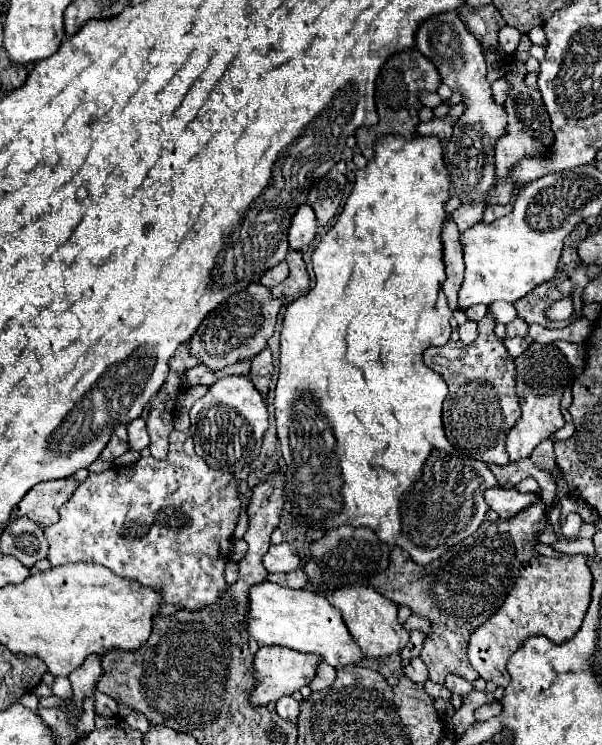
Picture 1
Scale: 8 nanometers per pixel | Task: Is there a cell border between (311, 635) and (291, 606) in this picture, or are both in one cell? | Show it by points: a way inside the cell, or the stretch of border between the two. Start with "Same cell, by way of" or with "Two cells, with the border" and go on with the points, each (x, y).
Same cell, by way of (308, 638)

